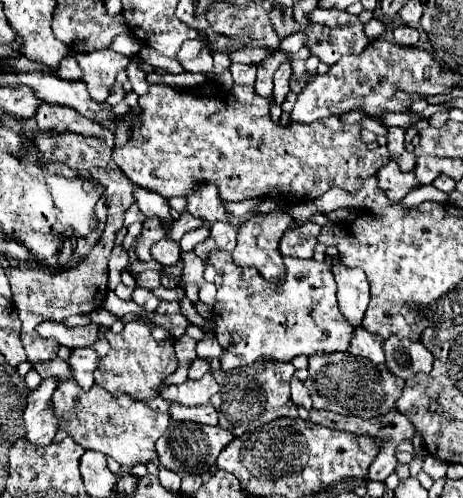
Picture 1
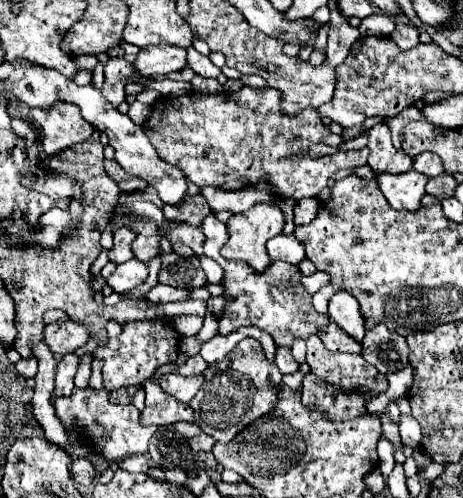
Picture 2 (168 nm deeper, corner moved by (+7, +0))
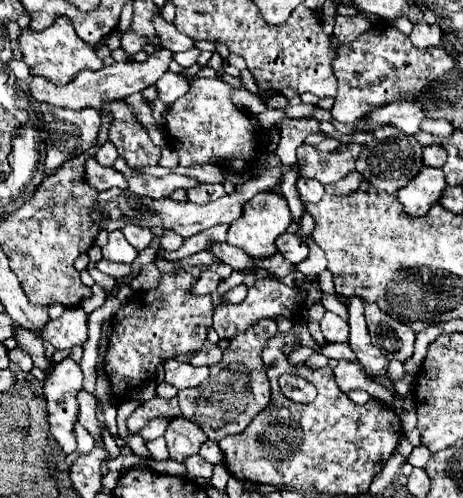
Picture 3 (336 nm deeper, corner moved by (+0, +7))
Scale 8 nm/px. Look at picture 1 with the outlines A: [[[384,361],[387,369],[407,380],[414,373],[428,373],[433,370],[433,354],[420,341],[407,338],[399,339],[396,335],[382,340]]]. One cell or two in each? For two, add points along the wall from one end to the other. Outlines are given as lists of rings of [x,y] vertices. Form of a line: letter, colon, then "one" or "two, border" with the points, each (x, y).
A: one

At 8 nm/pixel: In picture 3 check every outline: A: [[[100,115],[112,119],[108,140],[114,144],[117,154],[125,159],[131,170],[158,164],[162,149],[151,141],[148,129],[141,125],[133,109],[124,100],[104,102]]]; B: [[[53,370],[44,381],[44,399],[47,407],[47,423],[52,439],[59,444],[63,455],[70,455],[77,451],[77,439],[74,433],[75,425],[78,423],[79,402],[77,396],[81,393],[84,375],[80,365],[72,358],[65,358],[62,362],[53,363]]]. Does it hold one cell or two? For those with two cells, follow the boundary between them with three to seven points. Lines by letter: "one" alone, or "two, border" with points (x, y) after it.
A: one
B: one

